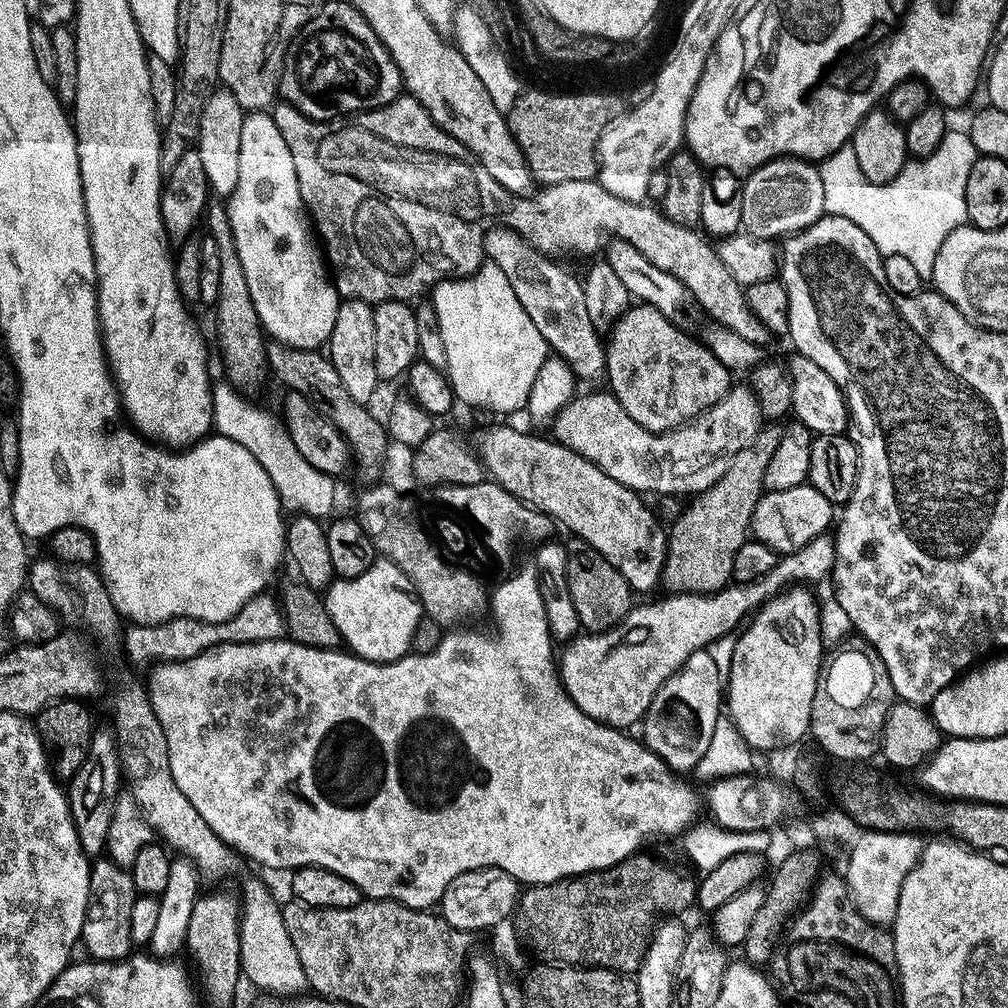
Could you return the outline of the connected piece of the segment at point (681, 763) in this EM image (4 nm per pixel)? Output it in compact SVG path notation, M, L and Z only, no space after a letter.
M708 651L695 652L656 692L648 707L648 715L642 721L643 743L655 756L663 758L673 772L691 773L706 754L721 715L722 669Z

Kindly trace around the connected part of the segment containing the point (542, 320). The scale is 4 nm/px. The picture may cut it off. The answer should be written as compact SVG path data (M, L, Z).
M497 226L486 234L484 254L491 263L498 265L506 278L510 278L510 286L522 308L549 347L568 363L577 379L601 379L607 369L607 349L603 339L599 338L599 329L590 321L581 277L567 272L560 265L563 263L545 256L519 232L507 226Z

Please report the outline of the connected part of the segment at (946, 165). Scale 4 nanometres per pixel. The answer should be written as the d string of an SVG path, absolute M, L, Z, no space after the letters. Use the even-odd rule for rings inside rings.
M948 130L940 137L934 154L905 163L889 184L871 184L860 173L852 147L842 147L819 165L825 213L850 218L850 222L862 226L881 257L907 258L920 277L931 277L934 258L944 239L955 228L965 227L966 182L977 155L967 131Z

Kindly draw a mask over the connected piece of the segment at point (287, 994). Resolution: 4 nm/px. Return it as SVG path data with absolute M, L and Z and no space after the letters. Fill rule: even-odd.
M248 880L244 884L244 892L242 891L242 907L240 910L240 971L242 973L243 979L245 981L248 980L253 984L256 988L261 988L261 993L271 994L276 998L296 998L301 995L308 988L308 979L306 978L306 974L302 970L302 962L298 958L298 950L294 946L294 942L290 938L290 930L286 926L286 922L284 921L284 910L281 904L281 901L276 901L274 897L268 893L268 888L263 884L260 880Z

